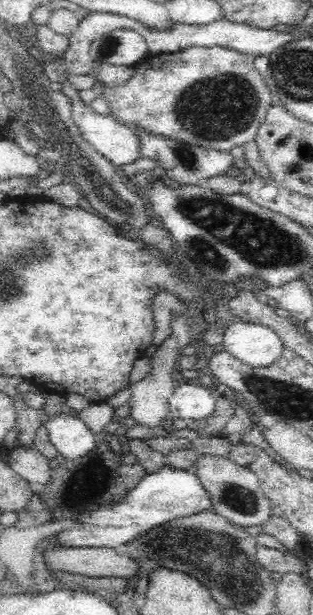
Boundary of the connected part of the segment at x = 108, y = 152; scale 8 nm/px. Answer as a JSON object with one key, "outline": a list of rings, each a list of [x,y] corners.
{"outline":[[[48,60],[47,66],[45,66],[45,75],[49,77],[51,81],[56,81],[60,84],[59,91],[71,99],[71,119],[77,125],[79,129],[79,135],[91,143],[93,149],[99,153],[99,155],[105,157],[113,166],[119,167],[123,164],[131,164],[139,158],[139,139],[137,138],[137,131],[129,128],[127,125],[121,125],[107,115],[97,113],[90,103],[86,103],[79,96],[79,90],[75,88],[75,85],[67,78],[68,72],[65,72],[65,66],[59,64],[57,60]]]}

